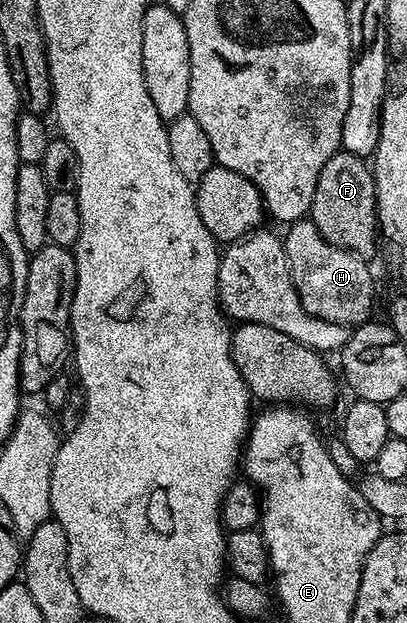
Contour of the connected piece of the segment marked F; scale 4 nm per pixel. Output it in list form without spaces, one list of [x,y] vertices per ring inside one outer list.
[[[341,151],[326,159],[326,167],[322,167],[322,175],[318,175],[318,183],[314,187],[310,220],[330,243],[349,249],[351,253],[368,255],[376,245],[376,237],[378,241],[378,222],[376,181],[365,158]]]

